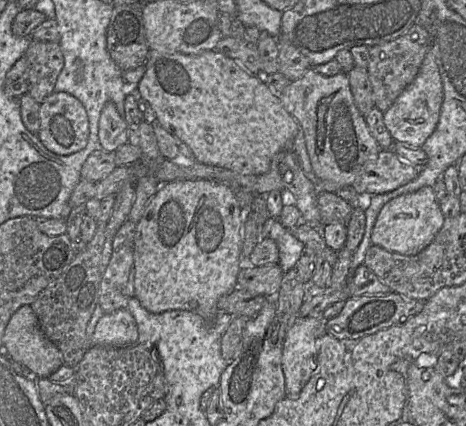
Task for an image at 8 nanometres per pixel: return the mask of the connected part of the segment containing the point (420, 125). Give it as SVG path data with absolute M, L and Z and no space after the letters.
M429 49L414 80L384 112L384 123L393 140L406 146L422 147L437 127L443 102L443 83L434 52Z

